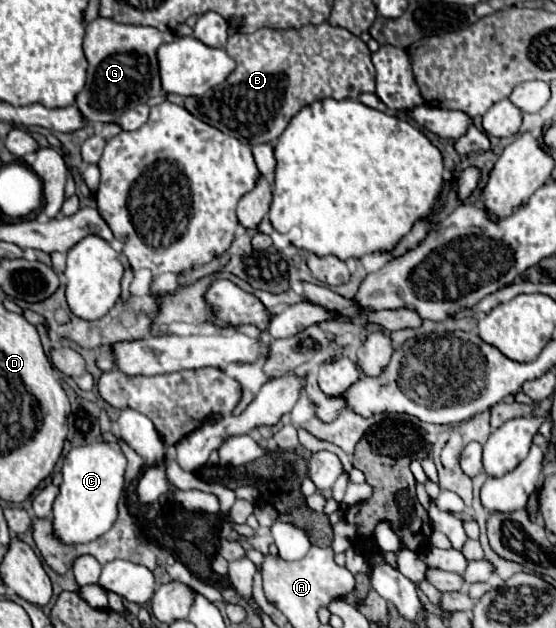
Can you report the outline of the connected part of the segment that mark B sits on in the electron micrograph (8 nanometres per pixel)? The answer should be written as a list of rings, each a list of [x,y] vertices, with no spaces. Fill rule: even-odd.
[[[321,23],[321,27],[317,27],[317,25],[307,25],[307,27],[299,29],[299,31],[295,31],[295,29],[289,29],[289,31],[257,29],[257,31],[251,33],[251,35],[235,33],[235,35],[229,37],[229,41],[227,41],[227,45],[225,45],[225,51],[227,51],[227,55],[237,63],[235,71],[233,71],[221,85],[209,89],[205,95],[201,95],[201,97],[187,97],[185,103],[183,103],[183,107],[185,107],[191,115],[195,115],[197,119],[205,121],[207,125],[211,125],[211,127],[215,127],[215,129],[219,129],[219,131],[223,131],[223,133],[227,133],[227,135],[231,135],[231,137],[235,137],[235,139],[247,143],[247,145],[257,145],[257,143],[263,143],[263,141],[275,141],[275,139],[287,129],[291,117],[295,117],[303,107],[309,107],[309,105],[315,103],[315,101],[323,101],[323,99],[327,99],[327,97],[337,99],[337,101],[343,101],[343,99],[357,99],[359,93],[373,93],[373,91],[375,91],[375,67],[373,67],[373,63],[371,63],[371,51],[369,51],[369,47],[367,47],[359,37],[355,37],[353,33],[349,33],[347,29],[331,27],[331,25],[327,25],[327,23]]]

